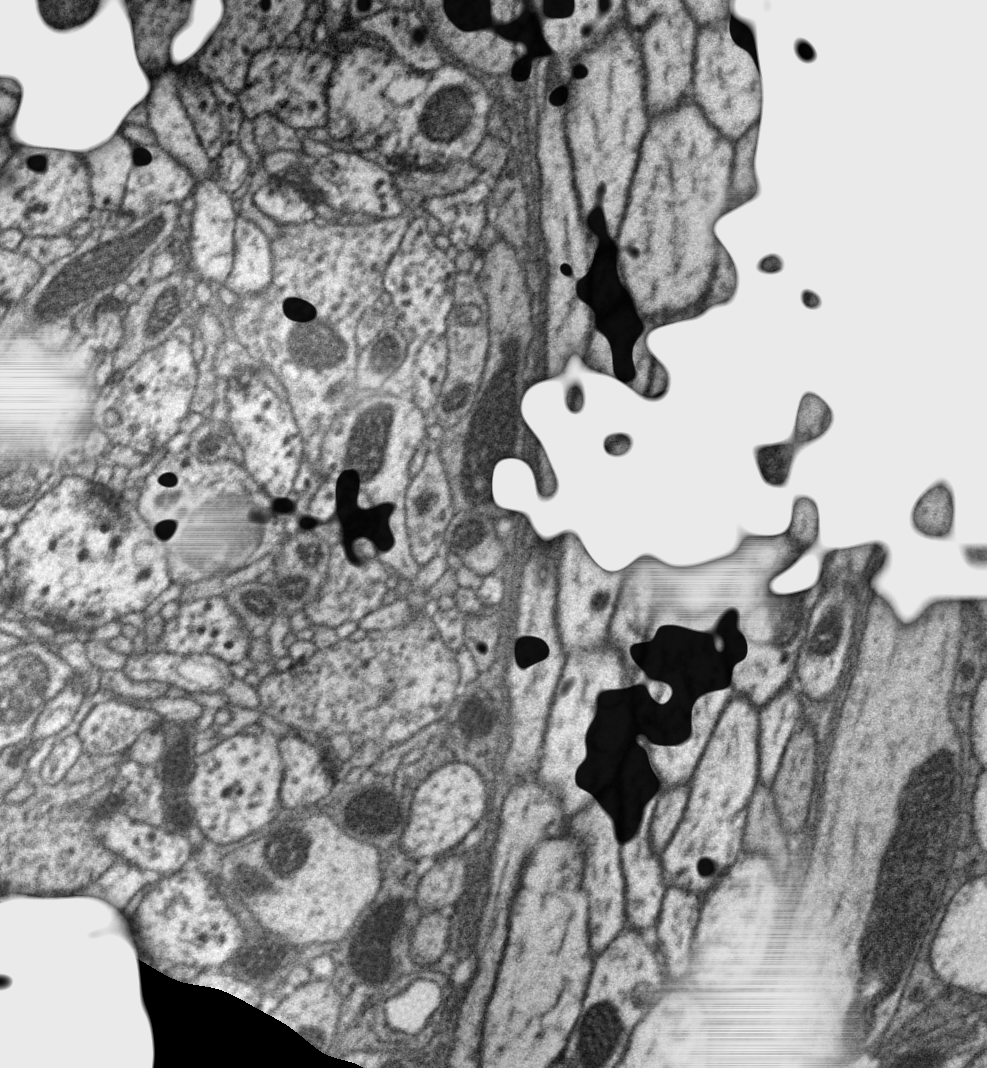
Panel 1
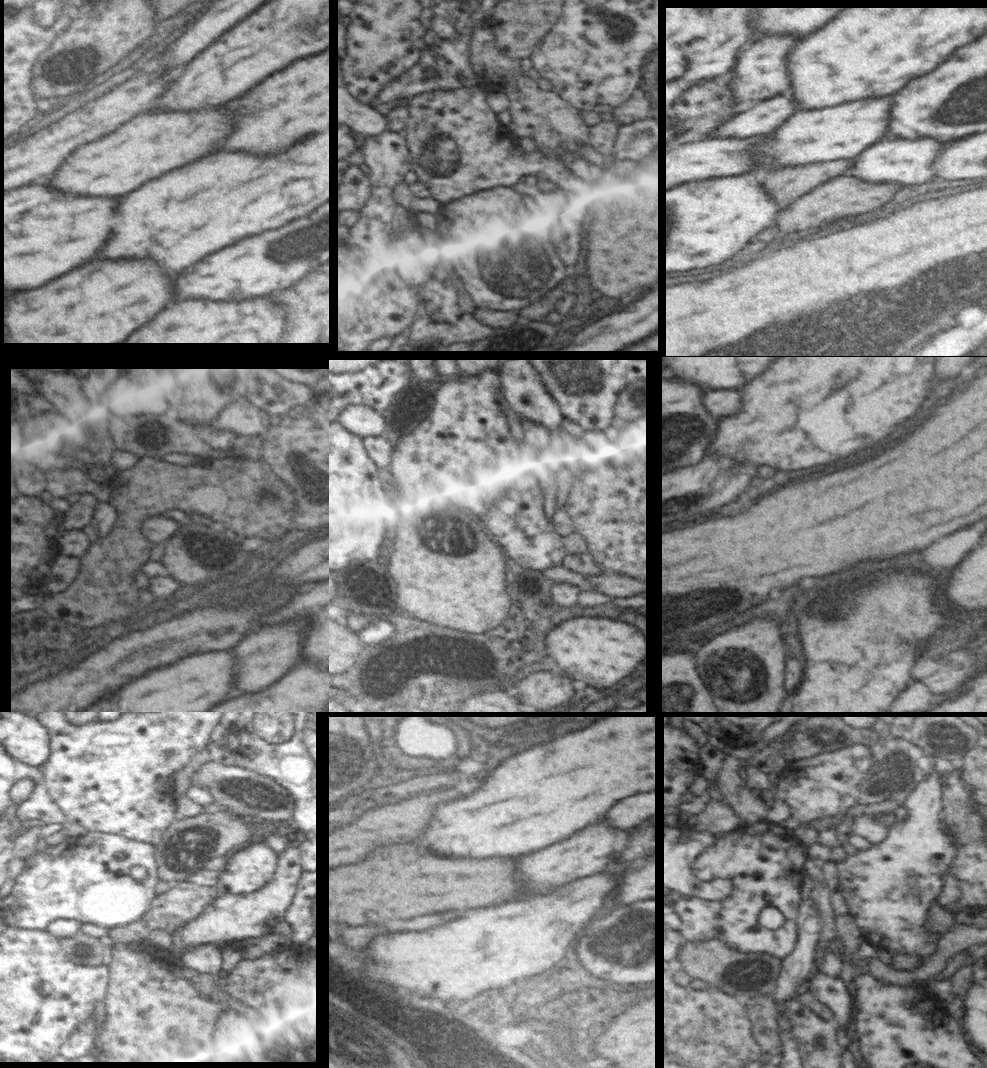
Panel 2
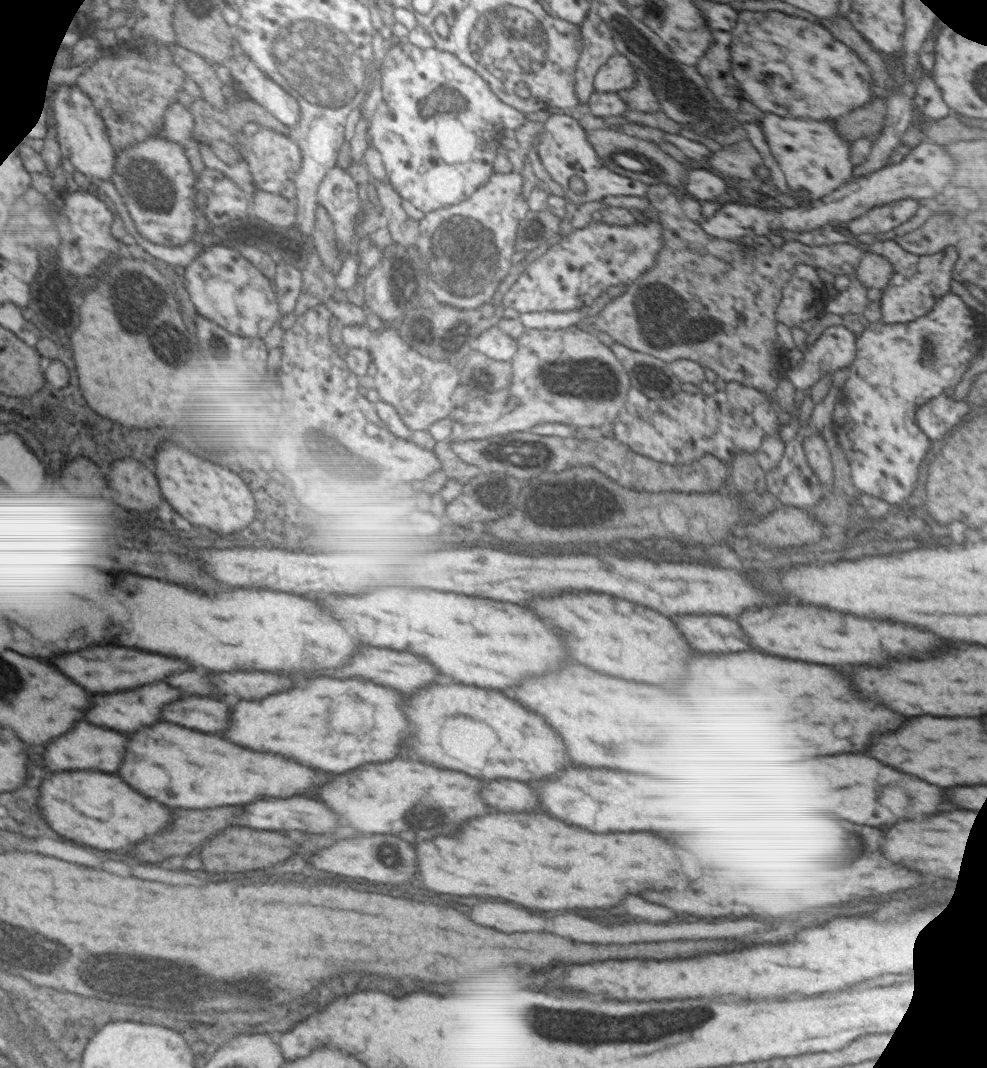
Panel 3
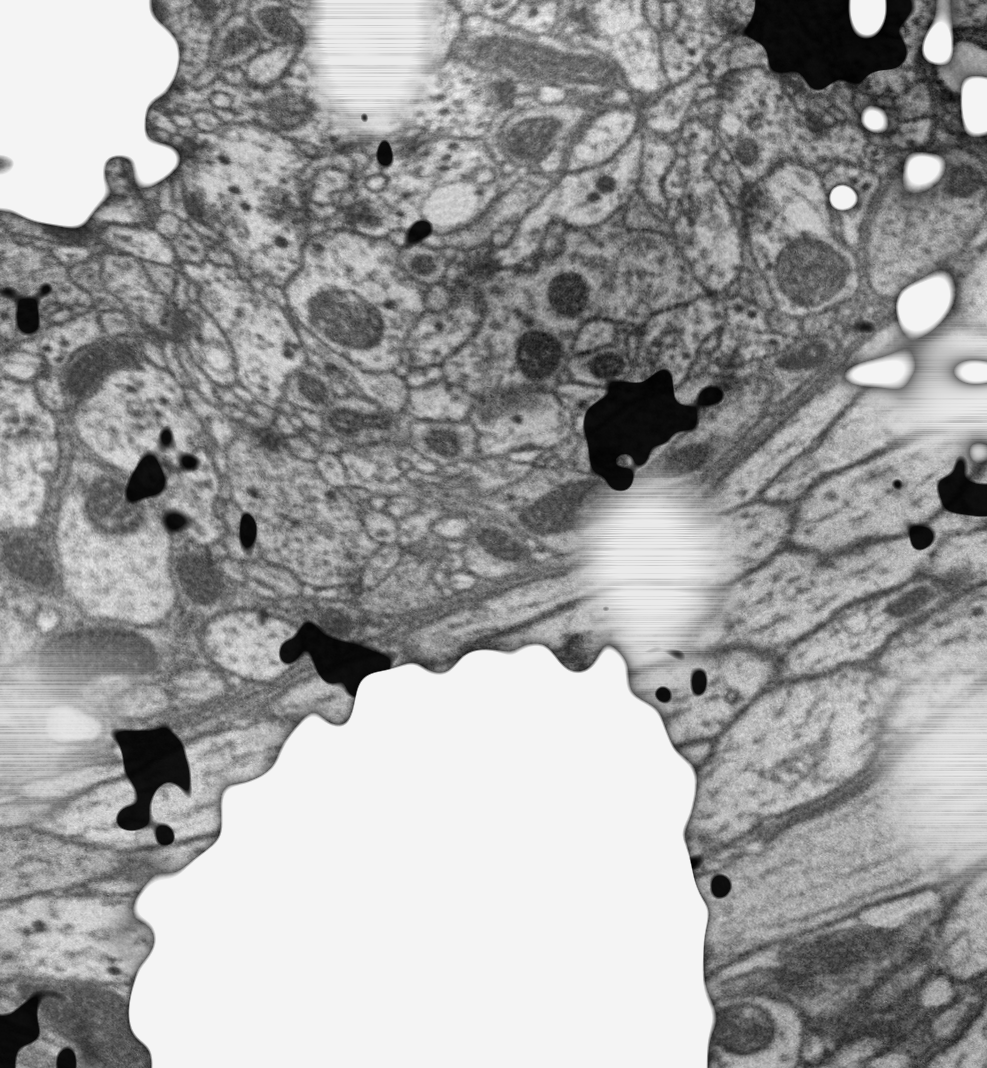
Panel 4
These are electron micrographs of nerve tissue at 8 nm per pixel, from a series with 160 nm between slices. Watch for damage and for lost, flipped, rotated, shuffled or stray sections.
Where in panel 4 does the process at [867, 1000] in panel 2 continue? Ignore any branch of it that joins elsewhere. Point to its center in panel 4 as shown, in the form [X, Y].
[264, 340]

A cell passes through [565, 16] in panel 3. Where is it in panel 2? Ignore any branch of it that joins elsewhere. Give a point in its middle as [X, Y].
[24, 737]

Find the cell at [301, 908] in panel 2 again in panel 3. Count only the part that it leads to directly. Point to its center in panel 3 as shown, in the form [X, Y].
[803, 300]

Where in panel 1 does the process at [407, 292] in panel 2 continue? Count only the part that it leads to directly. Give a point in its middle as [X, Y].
[420, 278]

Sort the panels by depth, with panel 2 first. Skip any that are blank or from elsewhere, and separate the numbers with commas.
2, 4, 1, 3

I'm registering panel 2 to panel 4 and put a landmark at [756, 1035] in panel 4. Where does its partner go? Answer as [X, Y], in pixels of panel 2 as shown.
[745, 684]

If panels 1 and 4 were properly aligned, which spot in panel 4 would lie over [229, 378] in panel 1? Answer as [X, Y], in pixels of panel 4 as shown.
[485, 241]

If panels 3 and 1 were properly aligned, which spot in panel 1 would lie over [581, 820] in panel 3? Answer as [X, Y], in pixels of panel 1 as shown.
[780, 467]

